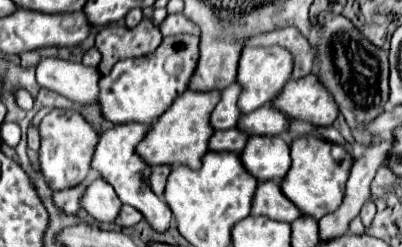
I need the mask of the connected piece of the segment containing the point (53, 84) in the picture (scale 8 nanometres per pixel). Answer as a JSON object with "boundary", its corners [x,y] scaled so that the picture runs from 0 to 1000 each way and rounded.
{"boundary":[[[104,235],[90,259],[90,332],[194,429],[244,429],[244,324],[239,275],[149,235]]]}

